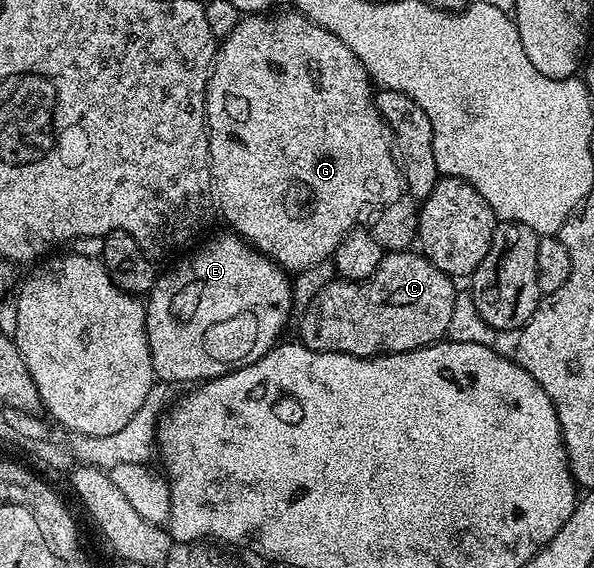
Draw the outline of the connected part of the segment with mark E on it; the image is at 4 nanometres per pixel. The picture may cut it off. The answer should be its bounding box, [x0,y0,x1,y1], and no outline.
[144,230,294,385]

